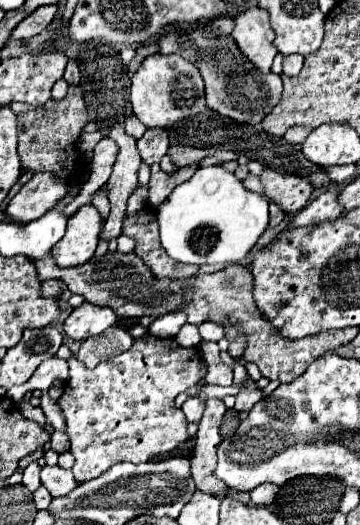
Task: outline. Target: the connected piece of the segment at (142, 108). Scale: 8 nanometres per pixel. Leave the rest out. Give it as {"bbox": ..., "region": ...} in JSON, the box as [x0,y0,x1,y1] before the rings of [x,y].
{"bbox":[130,54,204,128],"region":[[[152,54],[148,56],[138,72],[132,76],[130,100],[134,114],[148,128],[164,128],[178,120],[184,120],[190,114],[198,114],[204,104],[204,82],[200,70],[184,60],[180,54]]]}

